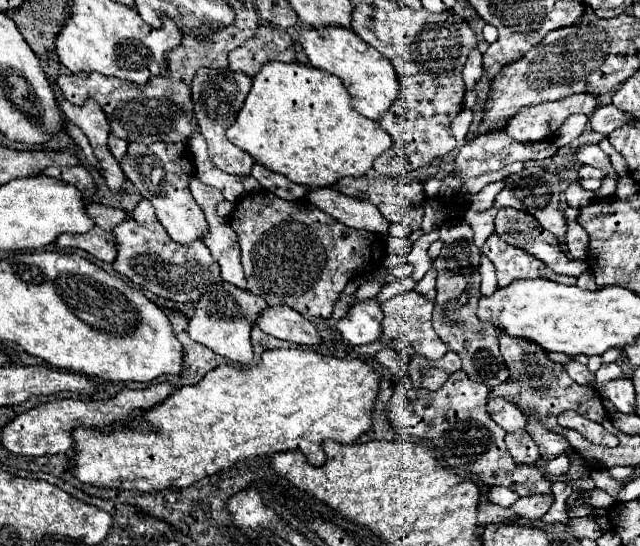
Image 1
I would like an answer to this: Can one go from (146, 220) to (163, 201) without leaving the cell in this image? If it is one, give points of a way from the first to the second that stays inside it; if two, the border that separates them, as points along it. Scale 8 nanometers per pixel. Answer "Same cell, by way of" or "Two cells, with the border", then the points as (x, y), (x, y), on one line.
Two cells, with the border (143, 198), (148, 199), (151, 206), (154, 206), (158, 221), (160, 221), (166, 233), (176, 243), (183, 246), (191, 246), (192, 243), (202, 240)

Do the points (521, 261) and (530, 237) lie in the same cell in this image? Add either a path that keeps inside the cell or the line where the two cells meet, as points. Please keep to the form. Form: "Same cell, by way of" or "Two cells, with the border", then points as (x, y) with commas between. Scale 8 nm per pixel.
Two cells, with the border (495, 232), (506, 243), (523, 249), (526, 253), (530, 253), (530, 255), (545, 263), (546, 267), (552, 269), (554, 273), (577, 278)

